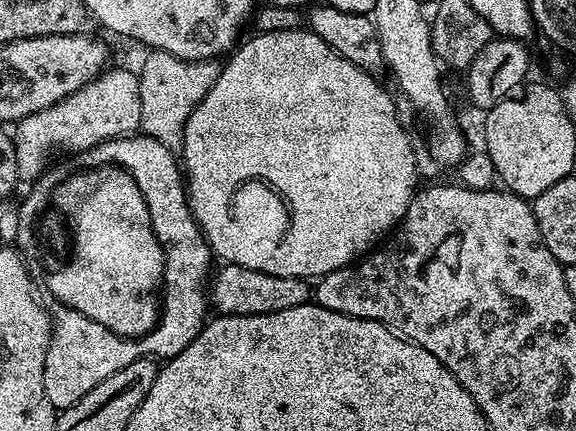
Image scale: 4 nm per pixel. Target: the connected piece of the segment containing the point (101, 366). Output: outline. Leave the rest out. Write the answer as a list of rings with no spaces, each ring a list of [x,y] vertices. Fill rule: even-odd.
[[[143,133],[108,139],[91,148],[90,154],[93,164],[115,165],[128,171],[144,195],[146,209],[150,209],[150,225],[154,229],[154,237],[158,237],[160,247],[164,250],[162,310],[159,323],[137,339],[109,334],[103,340],[104,347],[49,346],[46,349],[40,386],[52,409],[63,409],[82,401],[82,397],[86,397],[86,393],[90,393],[94,385],[106,381],[106,377],[110,377],[118,369],[126,369],[130,361],[149,357],[160,361],[173,359],[178,353],[182,353],[182,349],[186,349],[186,345],[190,345],[190,341],[194,341],[194,337],[198,337],[210,315],[206,284],[210,279],[214,256],[204,240],[203,231],[196,223],[196,216],[188,208],[188,188],[181,160],[169,152],[162,142]]]

